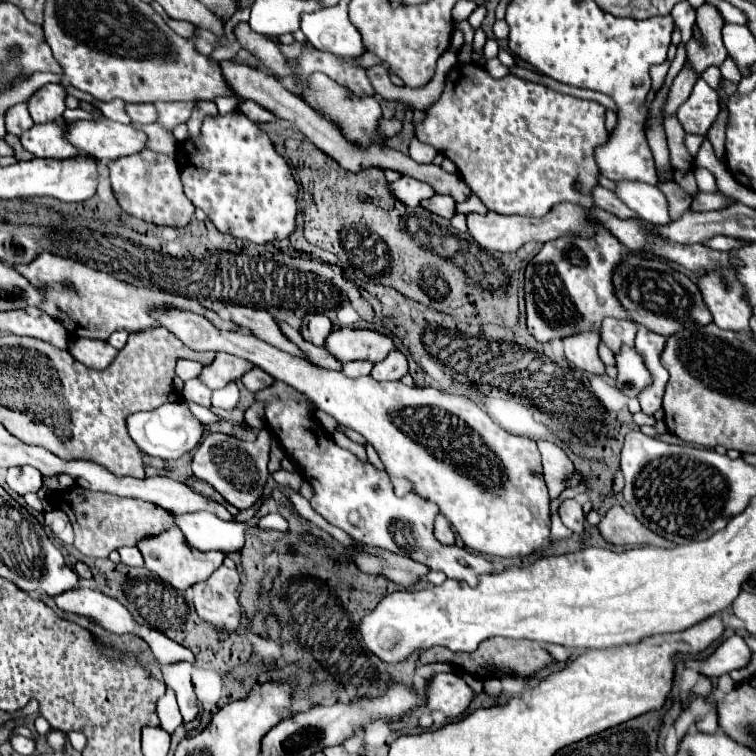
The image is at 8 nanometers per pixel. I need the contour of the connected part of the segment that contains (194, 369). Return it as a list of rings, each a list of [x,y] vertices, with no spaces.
[[[181,359],[181,361],[177,363],[177,375],[179,375],[179,379],[181,379],[181,381],[187,381],[187,379],[197,377],[197,375],[201,373],[201,369],[203,369],[203,365],[201,365],[201,363],[197,363],[197,361]]]

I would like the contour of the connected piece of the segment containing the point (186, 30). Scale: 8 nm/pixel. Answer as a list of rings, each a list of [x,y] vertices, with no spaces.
[[[167,17],[165,19],[165,23],[177,33],[177,35],[181,35],[181,37],[193,37],[193,35],[197,35],[197,27],[193,27],[191,23],[187,23],[187,21],[175,21],[175,19],[171,19],[171,17]]]

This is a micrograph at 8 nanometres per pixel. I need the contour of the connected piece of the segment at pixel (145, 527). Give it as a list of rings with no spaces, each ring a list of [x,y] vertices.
[[[77,484],[65,493],[53,493],[51,501],[55,509],[61,509],[67,513],[75,529],[73,547],[87,557],[109,557],[111,551],[117,551],[125,545],[137,545],[143,539],[155,537],[157,533],[163,533],[175,527],[175,515],[155,503],[145,503],[141,499],[122,498],[103,493],[103,491],[89,491]]]

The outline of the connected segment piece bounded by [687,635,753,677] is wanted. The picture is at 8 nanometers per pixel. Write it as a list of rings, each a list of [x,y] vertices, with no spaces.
[[[733,635],[725,639],[711,657],[707,657],[705,661],[687,661],[687,667],[709,677],[721,677],[725,673],[731,673],[733,669],[743,669],[751,661],[751,655],[753,651],[745,643],[745,639]]]

